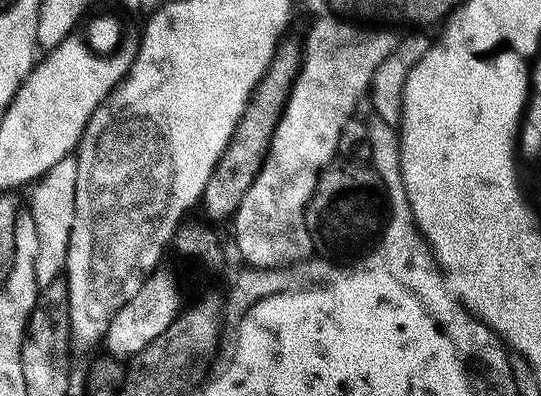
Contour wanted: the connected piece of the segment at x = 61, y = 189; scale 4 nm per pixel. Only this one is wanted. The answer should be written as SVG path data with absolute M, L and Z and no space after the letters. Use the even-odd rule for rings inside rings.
M75 155L62 158L45 176L35 181L30 211L38 229L38 259L34 262L34 274L40 288L61 279L70 242L70 230L74 218L74 186L78 182L78 166Z

